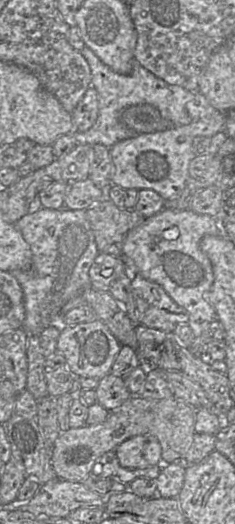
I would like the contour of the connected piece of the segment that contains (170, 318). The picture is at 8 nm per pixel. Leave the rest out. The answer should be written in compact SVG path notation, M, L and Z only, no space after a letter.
M135 272L131 292L140 324L164 332L188 322L187 311L177 305L162 286Z

